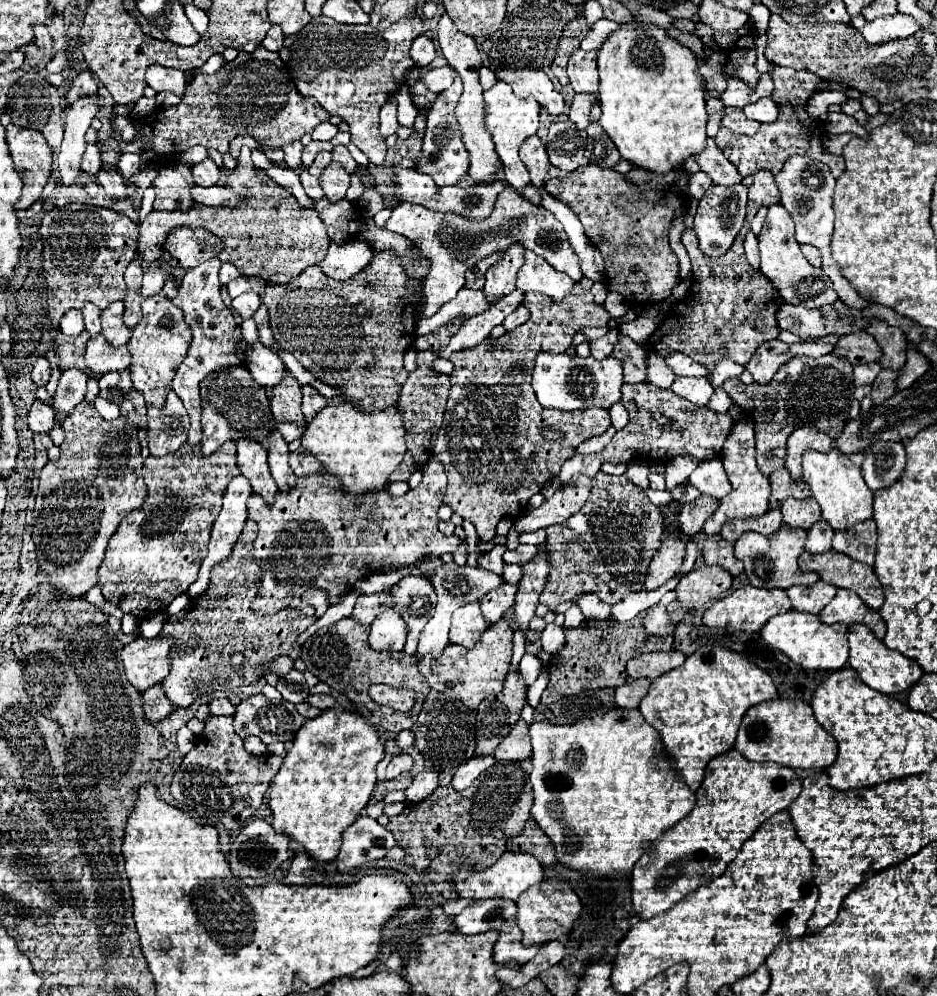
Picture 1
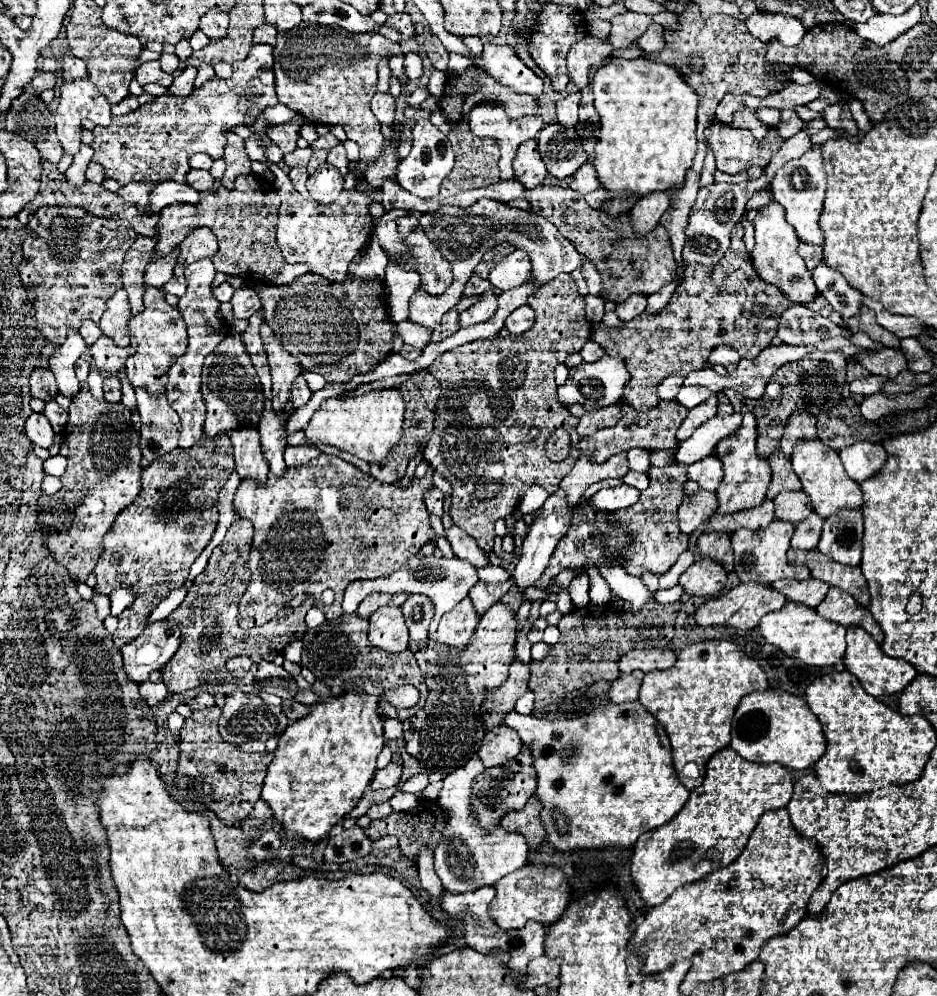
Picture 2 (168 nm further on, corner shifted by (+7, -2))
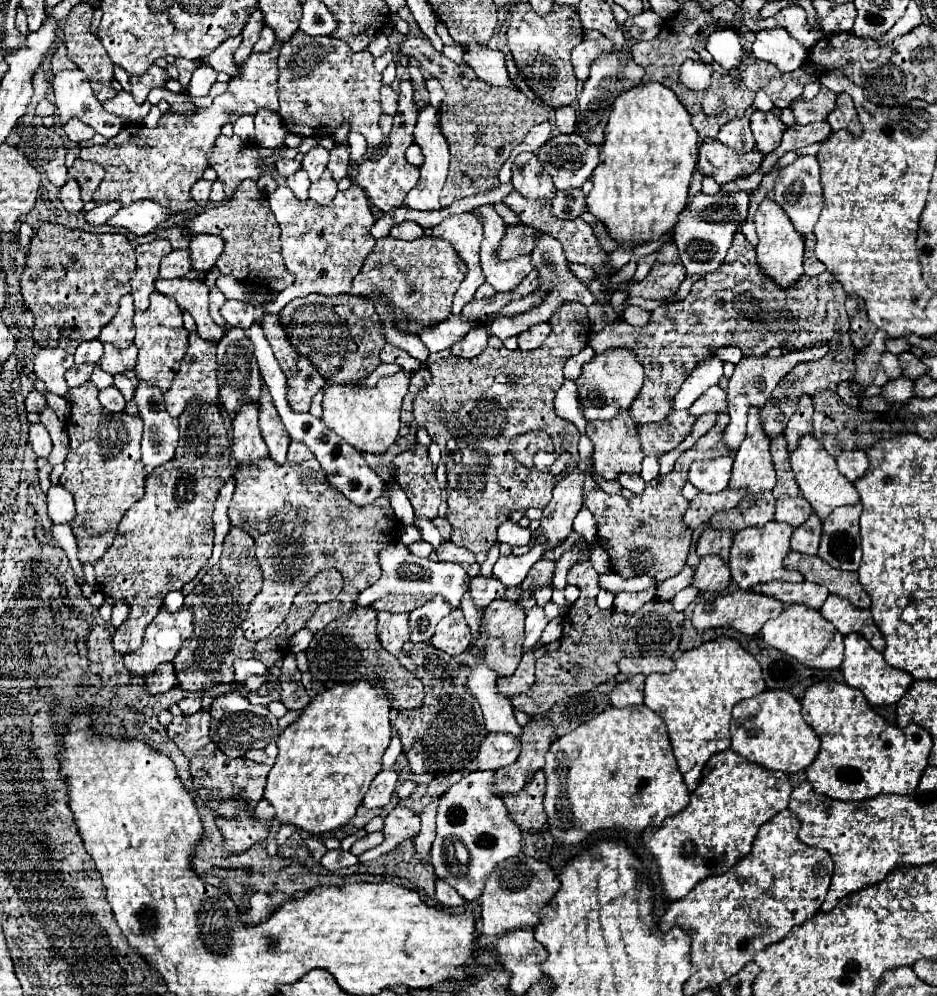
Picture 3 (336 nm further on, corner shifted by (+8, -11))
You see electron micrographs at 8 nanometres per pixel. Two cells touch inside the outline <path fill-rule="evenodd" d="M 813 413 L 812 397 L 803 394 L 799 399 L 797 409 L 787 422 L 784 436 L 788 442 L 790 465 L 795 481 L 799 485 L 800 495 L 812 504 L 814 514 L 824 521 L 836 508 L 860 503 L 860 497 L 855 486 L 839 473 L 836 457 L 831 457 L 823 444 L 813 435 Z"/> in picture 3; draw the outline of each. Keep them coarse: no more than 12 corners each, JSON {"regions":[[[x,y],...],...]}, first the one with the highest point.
{"regions":[[[803,394],[784,430],[789,453],[813,435],[812,397]],[[814,435],[790,453],[800,495],[826,520],[860,503]]]}

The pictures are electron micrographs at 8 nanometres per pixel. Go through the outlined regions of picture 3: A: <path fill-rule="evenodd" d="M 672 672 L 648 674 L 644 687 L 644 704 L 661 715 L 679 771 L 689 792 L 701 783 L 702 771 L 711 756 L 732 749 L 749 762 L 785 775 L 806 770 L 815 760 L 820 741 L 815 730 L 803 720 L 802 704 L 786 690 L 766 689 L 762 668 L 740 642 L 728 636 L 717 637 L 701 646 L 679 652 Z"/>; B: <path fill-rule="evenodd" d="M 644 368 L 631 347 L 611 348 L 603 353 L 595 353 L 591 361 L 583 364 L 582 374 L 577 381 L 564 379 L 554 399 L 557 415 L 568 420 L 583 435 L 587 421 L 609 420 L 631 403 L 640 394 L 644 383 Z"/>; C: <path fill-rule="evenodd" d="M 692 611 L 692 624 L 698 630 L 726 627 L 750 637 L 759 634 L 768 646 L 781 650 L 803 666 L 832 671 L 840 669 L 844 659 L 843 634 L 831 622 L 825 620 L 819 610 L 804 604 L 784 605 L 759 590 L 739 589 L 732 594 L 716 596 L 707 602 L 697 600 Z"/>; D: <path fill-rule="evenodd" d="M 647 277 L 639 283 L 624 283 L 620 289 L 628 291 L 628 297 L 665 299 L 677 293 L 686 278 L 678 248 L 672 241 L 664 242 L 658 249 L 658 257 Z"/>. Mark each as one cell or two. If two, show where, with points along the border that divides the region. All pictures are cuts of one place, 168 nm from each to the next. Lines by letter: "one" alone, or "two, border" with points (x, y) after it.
A: two, border (766, 689), (741, 699), (732, 708), (729, 724), (729, 746), (731, 748)
B: two, border (574, 381), (580, 410), (587, 420)
C: two, border (784, 605), (775, 617), (769, 619), (762, 626), (759, 633)
D: one

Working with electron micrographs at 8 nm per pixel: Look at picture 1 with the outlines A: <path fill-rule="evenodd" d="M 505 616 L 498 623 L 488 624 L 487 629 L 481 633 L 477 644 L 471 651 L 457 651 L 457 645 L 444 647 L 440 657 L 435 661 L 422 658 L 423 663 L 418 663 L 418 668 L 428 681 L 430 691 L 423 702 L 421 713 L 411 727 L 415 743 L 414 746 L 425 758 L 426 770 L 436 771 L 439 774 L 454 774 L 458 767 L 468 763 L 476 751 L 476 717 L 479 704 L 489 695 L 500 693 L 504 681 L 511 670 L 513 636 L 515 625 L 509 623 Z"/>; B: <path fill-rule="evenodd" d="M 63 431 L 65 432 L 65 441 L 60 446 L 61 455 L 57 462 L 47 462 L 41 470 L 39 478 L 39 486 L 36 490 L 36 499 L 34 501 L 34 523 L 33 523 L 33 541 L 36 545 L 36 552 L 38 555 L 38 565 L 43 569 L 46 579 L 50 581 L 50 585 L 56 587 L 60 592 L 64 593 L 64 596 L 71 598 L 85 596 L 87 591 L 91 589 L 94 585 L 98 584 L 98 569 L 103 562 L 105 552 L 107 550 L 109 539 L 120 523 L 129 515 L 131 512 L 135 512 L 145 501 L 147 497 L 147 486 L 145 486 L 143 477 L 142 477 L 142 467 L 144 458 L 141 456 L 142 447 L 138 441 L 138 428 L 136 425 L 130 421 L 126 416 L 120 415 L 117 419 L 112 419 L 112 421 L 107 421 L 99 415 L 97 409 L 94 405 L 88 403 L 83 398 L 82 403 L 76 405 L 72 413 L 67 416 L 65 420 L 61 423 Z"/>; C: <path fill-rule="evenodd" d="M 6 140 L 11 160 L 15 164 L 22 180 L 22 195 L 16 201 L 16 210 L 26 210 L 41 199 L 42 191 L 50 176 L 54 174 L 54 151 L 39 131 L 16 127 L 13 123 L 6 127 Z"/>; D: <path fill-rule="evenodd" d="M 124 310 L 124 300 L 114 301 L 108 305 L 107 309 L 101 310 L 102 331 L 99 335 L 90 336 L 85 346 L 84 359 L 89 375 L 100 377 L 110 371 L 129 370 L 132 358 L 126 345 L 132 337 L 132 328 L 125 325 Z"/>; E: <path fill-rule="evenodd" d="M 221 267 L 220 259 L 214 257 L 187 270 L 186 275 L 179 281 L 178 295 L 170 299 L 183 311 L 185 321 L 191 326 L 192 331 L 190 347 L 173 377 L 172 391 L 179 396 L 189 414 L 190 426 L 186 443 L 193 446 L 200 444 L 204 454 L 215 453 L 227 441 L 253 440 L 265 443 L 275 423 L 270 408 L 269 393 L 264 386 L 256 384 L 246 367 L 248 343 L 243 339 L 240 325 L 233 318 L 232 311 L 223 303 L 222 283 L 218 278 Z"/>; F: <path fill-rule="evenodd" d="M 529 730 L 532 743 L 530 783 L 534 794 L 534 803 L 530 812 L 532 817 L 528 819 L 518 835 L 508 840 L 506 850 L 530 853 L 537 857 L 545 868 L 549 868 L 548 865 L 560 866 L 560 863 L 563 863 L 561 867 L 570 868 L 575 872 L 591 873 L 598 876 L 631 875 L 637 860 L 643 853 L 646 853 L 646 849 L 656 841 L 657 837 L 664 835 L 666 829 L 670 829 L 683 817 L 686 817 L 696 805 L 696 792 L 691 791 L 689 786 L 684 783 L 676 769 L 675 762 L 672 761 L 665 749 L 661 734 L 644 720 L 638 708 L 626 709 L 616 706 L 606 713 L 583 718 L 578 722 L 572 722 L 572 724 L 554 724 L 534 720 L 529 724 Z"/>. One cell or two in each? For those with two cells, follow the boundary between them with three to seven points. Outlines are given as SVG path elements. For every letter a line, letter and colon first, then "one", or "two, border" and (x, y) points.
A: one
B: one
C: one
D: two, border (100, 334), (115, 346), (125, 346)
E: two, border (244, 364), (220, 367), (212, 371), (199, 384), (200, 422), (202, 429), (200, 443)
F: two, border (532, 816), (550, 840), (555, 851), (555, 861), (557, 864)

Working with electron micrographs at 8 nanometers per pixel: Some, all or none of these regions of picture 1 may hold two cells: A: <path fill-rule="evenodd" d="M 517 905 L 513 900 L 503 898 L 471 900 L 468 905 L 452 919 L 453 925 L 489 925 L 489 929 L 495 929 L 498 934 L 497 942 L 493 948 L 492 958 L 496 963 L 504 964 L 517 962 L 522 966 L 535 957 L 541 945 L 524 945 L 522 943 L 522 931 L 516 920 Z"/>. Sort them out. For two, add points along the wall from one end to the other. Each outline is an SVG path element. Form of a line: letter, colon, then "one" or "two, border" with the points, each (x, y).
A: one

